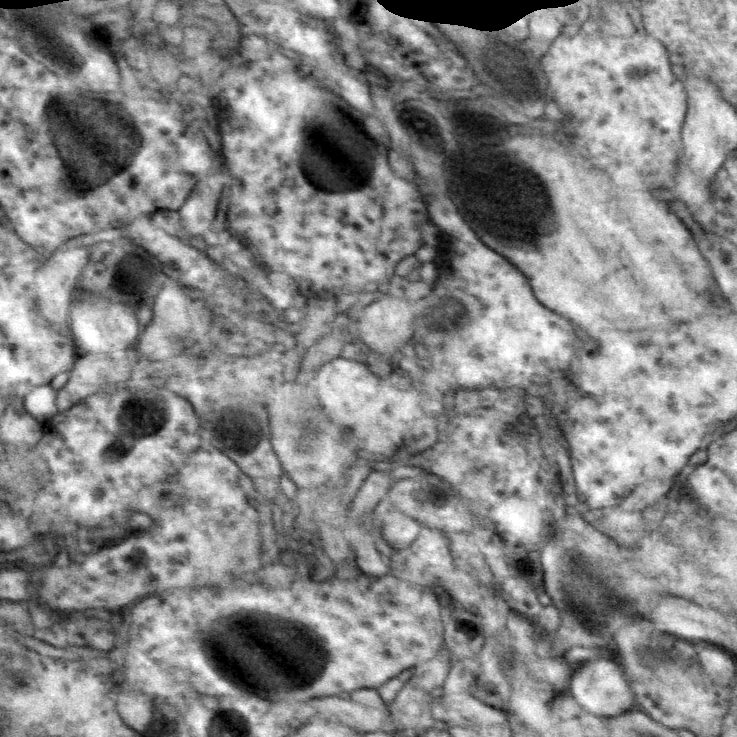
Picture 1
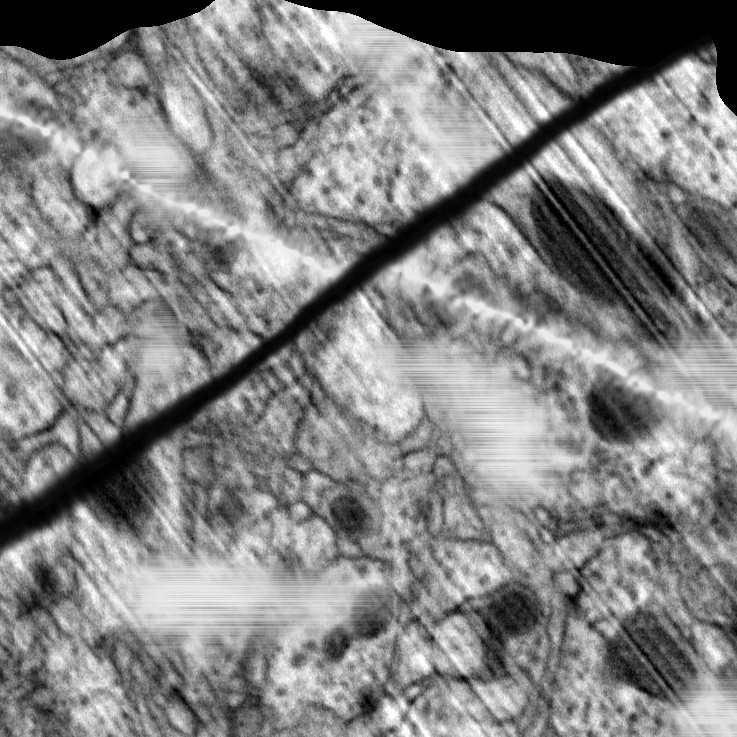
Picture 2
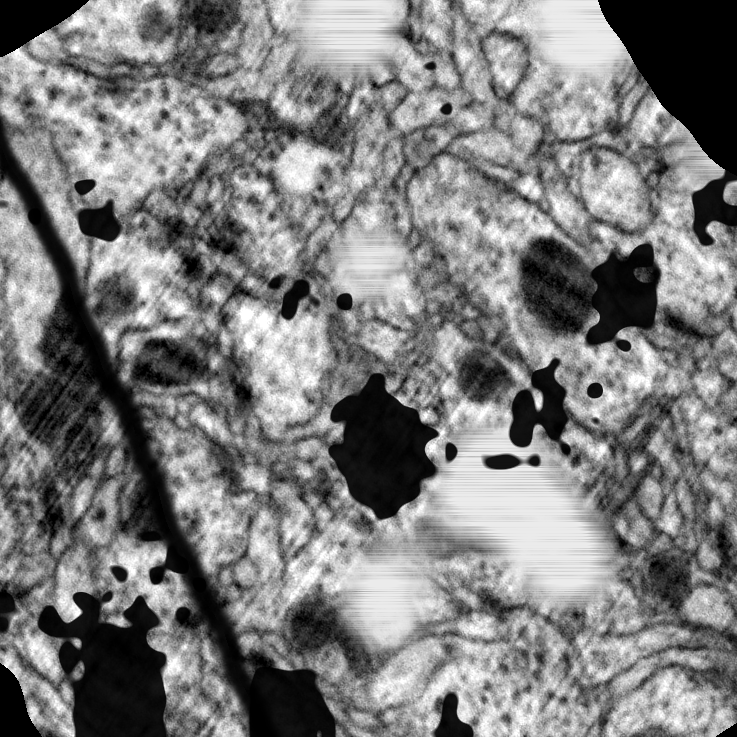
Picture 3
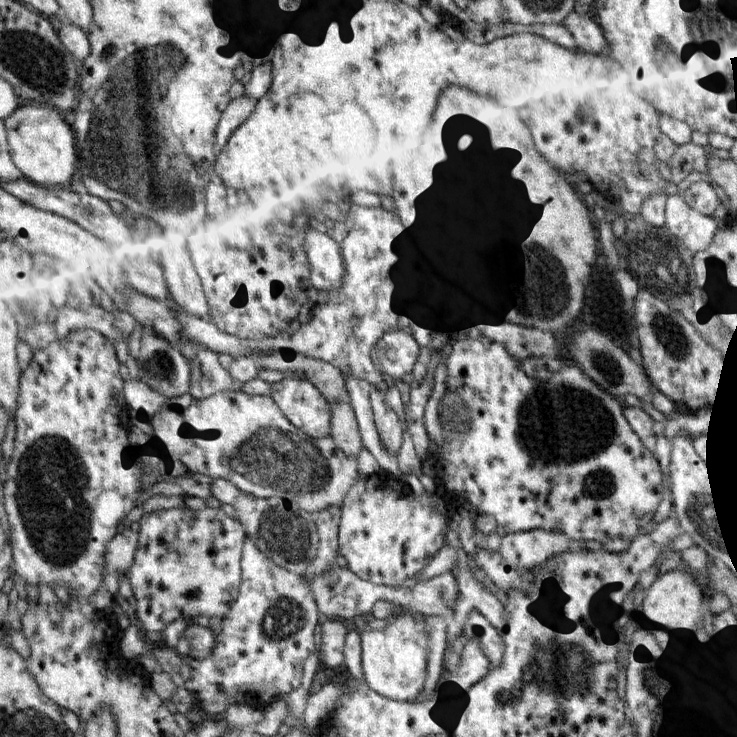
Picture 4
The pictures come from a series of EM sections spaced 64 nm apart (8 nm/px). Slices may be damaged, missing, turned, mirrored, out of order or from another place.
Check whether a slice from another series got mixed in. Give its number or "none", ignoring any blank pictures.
none

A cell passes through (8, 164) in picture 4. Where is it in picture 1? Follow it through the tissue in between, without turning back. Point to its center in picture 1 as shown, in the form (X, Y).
(580, 730)

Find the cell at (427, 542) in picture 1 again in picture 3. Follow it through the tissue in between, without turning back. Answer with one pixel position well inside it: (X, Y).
(383, 206)

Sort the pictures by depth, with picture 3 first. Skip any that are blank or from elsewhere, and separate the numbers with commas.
3, 2, 1, 4

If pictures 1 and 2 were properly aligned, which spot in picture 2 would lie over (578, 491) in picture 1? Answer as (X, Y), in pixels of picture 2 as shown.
(319, 213)

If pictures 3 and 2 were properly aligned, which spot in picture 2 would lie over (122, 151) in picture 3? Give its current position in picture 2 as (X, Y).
(404, 153)

